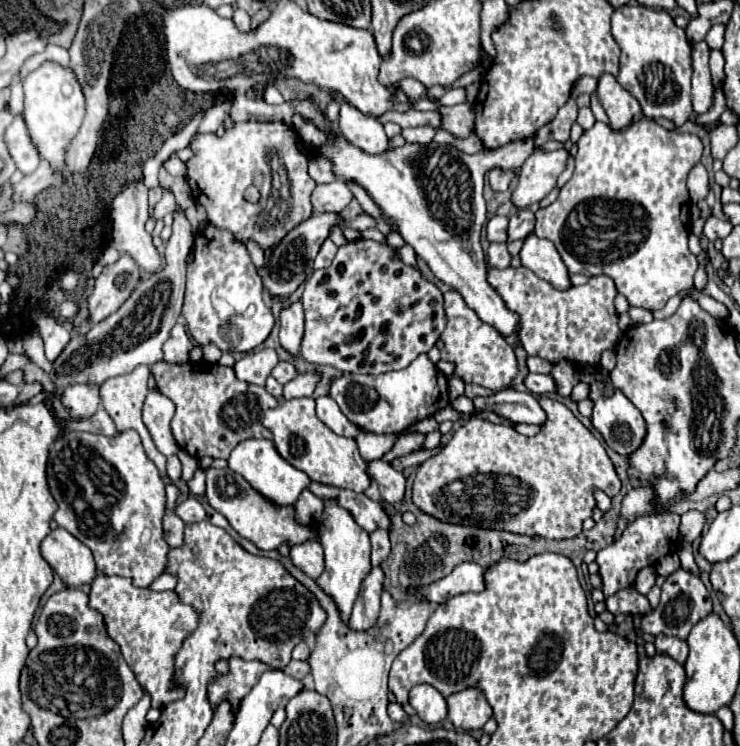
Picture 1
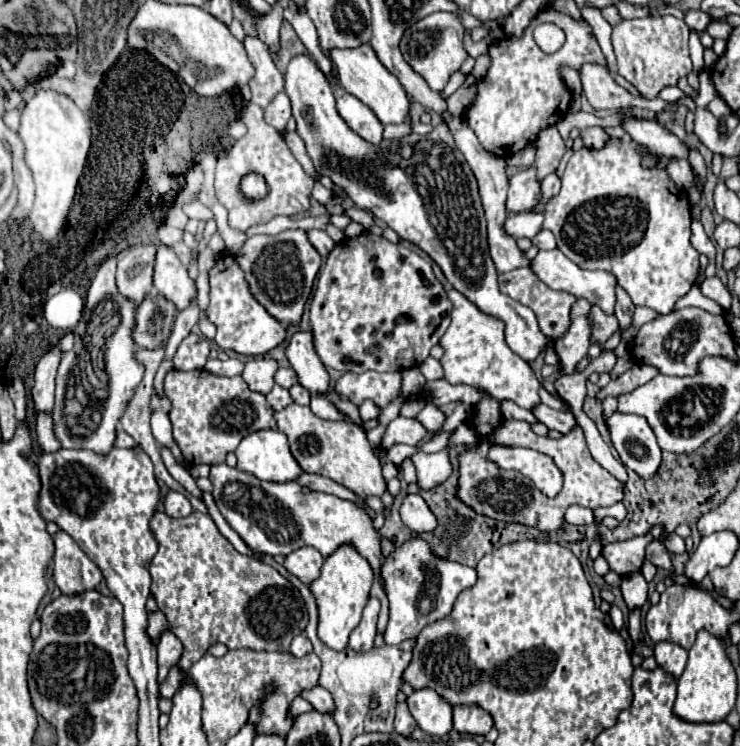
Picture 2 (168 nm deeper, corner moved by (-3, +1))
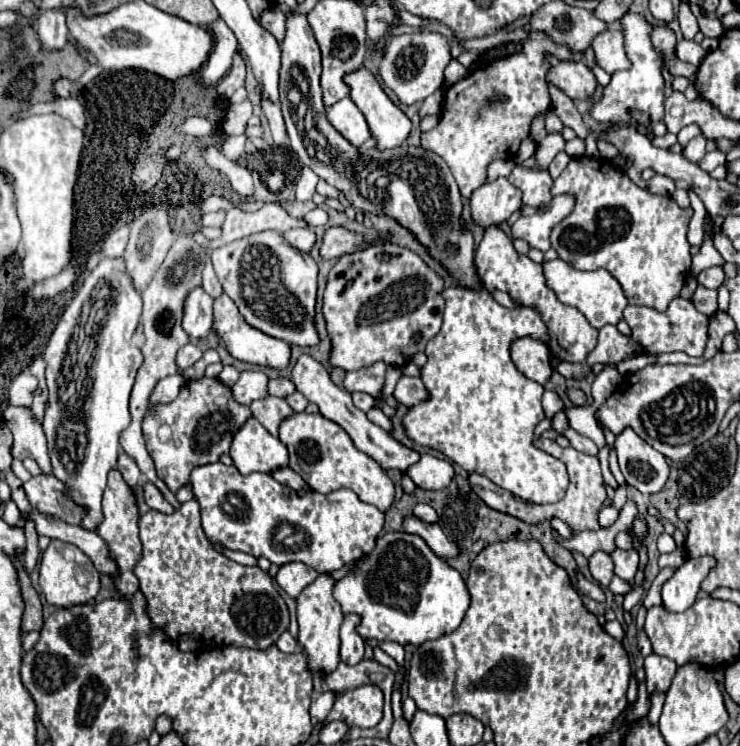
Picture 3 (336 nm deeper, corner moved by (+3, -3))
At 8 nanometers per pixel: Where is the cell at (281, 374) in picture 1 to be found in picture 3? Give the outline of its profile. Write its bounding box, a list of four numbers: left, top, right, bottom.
[268,377,296,397]

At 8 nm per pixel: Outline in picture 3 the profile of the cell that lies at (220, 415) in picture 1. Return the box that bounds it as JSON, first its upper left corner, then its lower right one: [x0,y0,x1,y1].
[142,377,250,491]

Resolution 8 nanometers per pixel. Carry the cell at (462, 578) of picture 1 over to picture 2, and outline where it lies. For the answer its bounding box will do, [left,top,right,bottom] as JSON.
[382,537,476,645]

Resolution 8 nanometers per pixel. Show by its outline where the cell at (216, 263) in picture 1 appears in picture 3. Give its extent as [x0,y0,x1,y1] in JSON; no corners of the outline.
[212,293,290,369]

